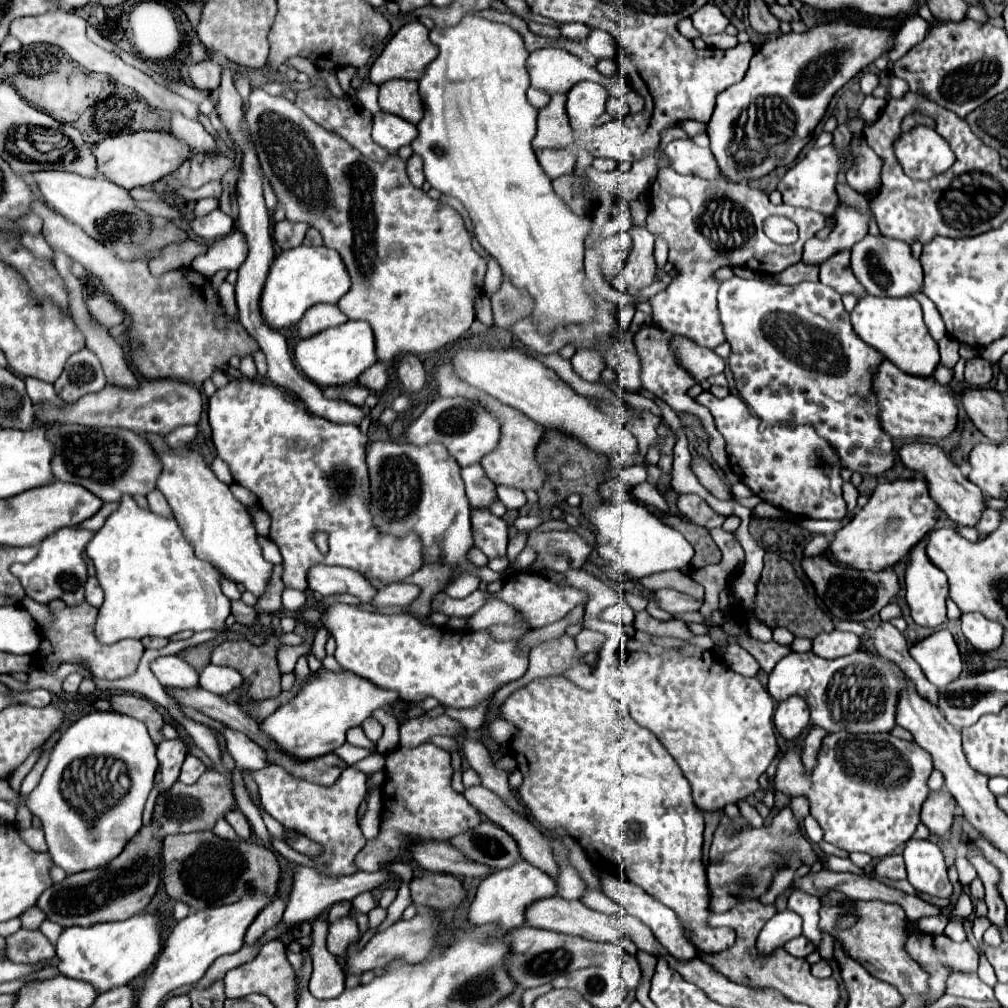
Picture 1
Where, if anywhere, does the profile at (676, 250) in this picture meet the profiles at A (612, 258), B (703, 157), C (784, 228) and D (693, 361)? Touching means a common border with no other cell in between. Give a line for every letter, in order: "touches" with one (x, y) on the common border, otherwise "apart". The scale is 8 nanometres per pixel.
A: apart
B: touches (694, 175)
C: touches (780, 243)
D: touches (692, 341)

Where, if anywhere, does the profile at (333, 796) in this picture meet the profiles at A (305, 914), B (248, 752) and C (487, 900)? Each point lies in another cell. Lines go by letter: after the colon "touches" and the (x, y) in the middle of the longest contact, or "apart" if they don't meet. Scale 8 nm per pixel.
A: touches (334, 875)
B: touches (257, 769)
C: apart

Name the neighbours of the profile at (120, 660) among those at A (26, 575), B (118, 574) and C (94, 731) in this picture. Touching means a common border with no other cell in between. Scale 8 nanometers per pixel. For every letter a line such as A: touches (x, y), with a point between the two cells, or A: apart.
A: touches (66, 603)
B: touches (113, 641)
C: apart

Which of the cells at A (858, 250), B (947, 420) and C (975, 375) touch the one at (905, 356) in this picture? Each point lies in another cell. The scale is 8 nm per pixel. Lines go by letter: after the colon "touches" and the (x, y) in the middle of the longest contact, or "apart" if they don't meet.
A: touches (888, 296)
B: touches (905, 371)
C: apart

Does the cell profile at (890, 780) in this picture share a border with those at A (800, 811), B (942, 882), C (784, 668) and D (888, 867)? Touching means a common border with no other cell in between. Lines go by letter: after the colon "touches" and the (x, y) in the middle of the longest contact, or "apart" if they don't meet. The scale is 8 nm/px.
A: touches (806, 797)
B: touches (905, 841)
C: touches (857, 733)
D: touches (889, 855)

